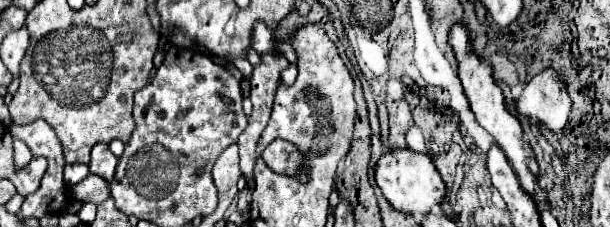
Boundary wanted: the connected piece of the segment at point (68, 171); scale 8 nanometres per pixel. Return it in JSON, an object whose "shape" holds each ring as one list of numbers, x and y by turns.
{"shape":[[67,164,64,168,64,180,69,185,79,183,89,174,89,167,85,164]]}

